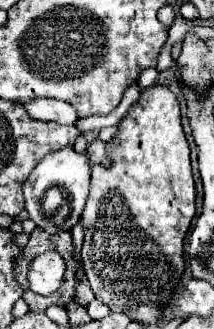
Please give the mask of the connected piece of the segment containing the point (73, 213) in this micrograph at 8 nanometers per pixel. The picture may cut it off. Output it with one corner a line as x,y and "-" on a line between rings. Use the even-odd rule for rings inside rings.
68,146
68,148
46,154
24,184
24,200
26,200
26,210
30,214
30,220
34,220
38,228
42,228
50,234
72,230
76,226
76,222
80,220
82,212
84,212
84,204
86,204
86,198
88,198
88,186
90,186
90,158
88,158
88,152
76,152
72,146
-
52,186
60,188
62,202
56,210
46,210
44,208
44,198
46,198
46,192

